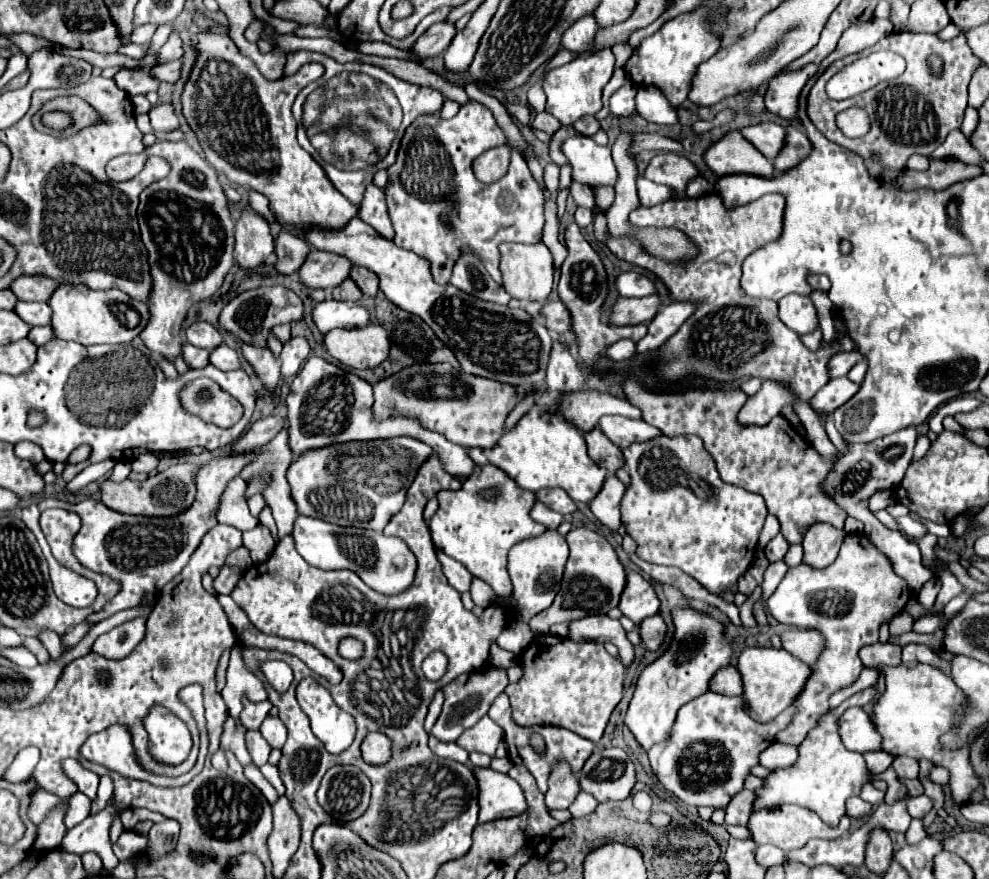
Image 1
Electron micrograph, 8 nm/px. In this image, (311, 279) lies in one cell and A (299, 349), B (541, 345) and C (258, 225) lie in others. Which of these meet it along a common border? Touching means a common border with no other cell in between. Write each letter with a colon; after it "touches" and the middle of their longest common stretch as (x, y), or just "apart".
A: apart
B: touches (335, 254)
C: apart

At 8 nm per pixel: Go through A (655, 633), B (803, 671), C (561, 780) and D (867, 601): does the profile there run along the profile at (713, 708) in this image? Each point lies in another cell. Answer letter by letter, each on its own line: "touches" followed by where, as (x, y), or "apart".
A: apart
B: touches (757, 719)
C: apart
D: touches (789, 723)

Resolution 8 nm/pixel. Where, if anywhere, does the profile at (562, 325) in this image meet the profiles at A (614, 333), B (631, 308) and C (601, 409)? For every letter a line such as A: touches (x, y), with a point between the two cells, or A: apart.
A: touches (568, 311)
B: apart
C: apart

